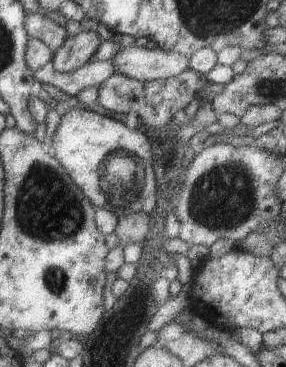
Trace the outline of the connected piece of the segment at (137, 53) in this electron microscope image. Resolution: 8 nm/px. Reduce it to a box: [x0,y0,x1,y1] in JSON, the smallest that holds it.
[111,45,188,82]

